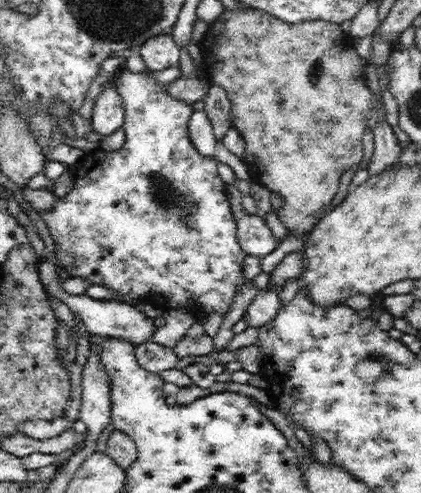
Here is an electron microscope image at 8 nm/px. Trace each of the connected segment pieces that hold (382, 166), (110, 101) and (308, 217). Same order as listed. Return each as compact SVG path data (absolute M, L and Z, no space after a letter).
M385 115L375 117L371 122L375 134L375 151L370 173L386 171L390 166L396 165L400 154L400 141L396 137L390 122L386 121Z
M110 80L104 85L93 108L92 130L101 140L120 130L125 123L125 108L122 99Z
M225 9L224 12L216 19L204 36L202 41L204 51L207 51L212 56L210 71L210 83L216 83L226 89L229 99L232 101L231 110L231 127L234 127L244 137L246 143L246 164L250 170L250 176L259 180L263 185L266 185L271 191L281 195L284 205L276 210L275 214L282 221L282 224L287 228L290 234L303 239L310 240L317 224L326 216L326 205L330 206L334 196L338 192L338 182L340 182L340 174L346 172L350 166L354 166L356 162L362 162L362 157L365 154L362 144L362 130L368 126L372 110L376 104L376 98L369 90L365 78L365 72L360 67L361 57L352 46L346 46L338 40L343 38L343 30L338 24L330 24L325 21L306 21L297 24L289 24L275 18L267 12L257 9L246 9L245 11L230 11Z

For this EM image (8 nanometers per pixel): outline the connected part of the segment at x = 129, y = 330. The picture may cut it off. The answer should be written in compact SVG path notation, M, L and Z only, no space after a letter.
M46 259L41 260L38 271L38 277L40 277L42 281L42 289L47 292L48 297L56 297L60 301L66 303L73 313L81 317L81 320L83 320L89 332L101 334L106 337L124 339L134 343L136 346L140 346L140 344L150 341L159 329L156 327L156 324L154 324L155 318L136 305L131 305L122 301L94 300L94 298L88 296L76 296L70 294L70 292L66 292L66 290L60 286L57 267Z

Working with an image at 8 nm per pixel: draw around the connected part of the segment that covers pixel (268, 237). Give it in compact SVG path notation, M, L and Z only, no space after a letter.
M236 185L227 186L226 193L232 203L235 217L237 218L237 241L246 256L254 256L259 259L268 256L272 250L276 250L278 241L272 236L272 231L266 221L256 215L242 215L240 213L240 198L243 194Z

